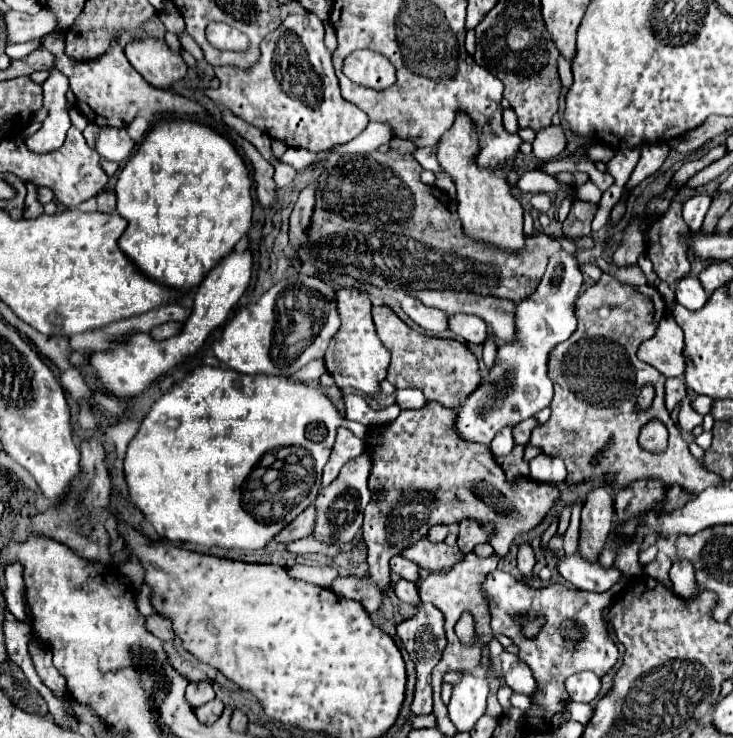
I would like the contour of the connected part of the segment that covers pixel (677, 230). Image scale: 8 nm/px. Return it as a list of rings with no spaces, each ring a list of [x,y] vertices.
[[[672,202],[670,210],[654,224],[646,232],[646,254],[656,276],[666,284],[674,284],[690,272],[686,236],[692,230],[682,218],[682,202]]]

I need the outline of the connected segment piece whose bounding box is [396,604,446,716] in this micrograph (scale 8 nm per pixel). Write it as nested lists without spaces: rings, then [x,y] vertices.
[[[418,604],[418,614],[410,620],[404,620],[396,626],[396,634],[400,636],[406,652],[410,658],[416,662],[416,690],[414,690],[414,700],[410,704],[412,714],[416,716],[426,716],[432,712],[432,688],[430,688],[430,674],[432,668],[438,664],[442,658],[442,652],[446,648],[446,636],[444,636],[444,616],[434,608],[432,604]]]

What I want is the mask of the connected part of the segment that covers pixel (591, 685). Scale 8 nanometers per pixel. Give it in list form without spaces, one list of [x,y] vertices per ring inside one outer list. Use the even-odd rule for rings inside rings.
[[[585,671],[568,678],[566,686],[568,686],[568,694],[574,702],[592,702],[598,698],[602,682],[596,674]]]

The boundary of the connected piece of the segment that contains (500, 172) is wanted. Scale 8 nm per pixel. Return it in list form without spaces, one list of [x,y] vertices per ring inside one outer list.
[[[458,110],[458,118],[452,128],[438,142],[438,162],[440,166],[454,178],[458,188],[458,216],[462,220],[464,232],[498,248],[518,250],[524,246],[524,230],[522,230],[522,206],[512,196],[512,188],[508,184],[504,168],[478,168],[474,156],[478,154],[478,136],[474,132],[474,124],[466,112]]]

